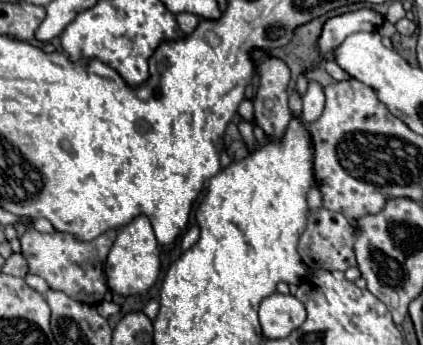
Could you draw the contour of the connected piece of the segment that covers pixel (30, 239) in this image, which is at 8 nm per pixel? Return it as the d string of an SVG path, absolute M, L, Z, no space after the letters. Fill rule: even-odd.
M28 230L22 238L22 256L28 262L28 272L44 278L52 290L60 290L68 296L72 296L78 302L96 306L104 300L104 294L108 292L108 282L104 276L104 260L116 240L116 230L106 230L98 238L90 242L76 240L76 236L68 232L56 232L56 234L42 234L38 230Z

